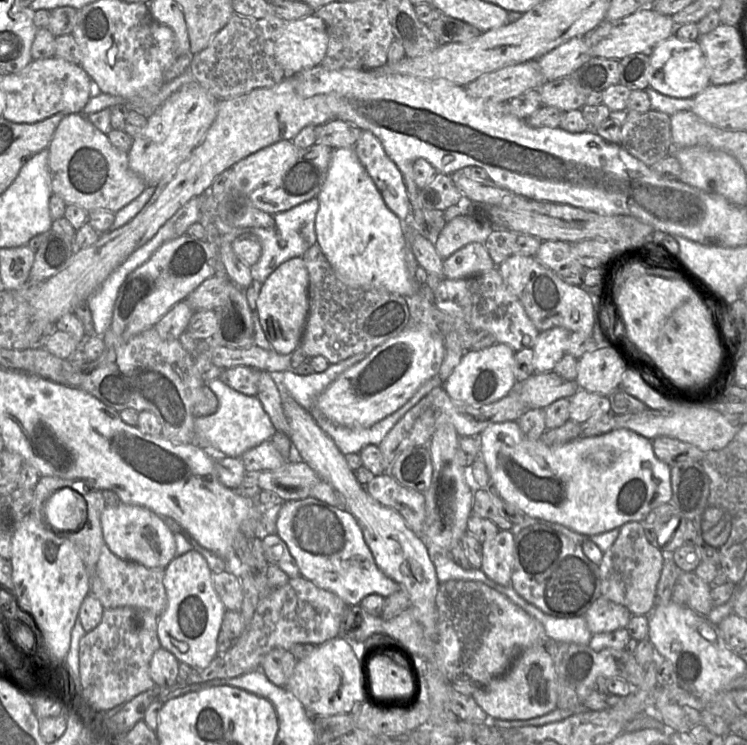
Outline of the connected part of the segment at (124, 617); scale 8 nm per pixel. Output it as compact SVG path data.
M123 606L104 609L96 628L79 642L80 705L81 713L107 712L156 684L150 678L152 656L161 645L157 636L158 616L146 608Z

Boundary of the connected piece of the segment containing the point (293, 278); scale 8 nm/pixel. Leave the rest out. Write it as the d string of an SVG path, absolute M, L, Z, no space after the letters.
M302 257L280 264L261 285L256 314L271 349L279 354L291 355L300 345L309 311L308 287L308 271Z

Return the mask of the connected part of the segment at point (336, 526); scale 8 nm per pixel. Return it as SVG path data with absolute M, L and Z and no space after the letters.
M311 496L284 501L275 533L287 545L300 575L319 588L334 593L347 605L359 605L369 594L386 598L400 588L377 567L356 518L343 507L331 506Z

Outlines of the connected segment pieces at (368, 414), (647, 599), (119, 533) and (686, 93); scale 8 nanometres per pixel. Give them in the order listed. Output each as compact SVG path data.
M425 324L411 325L342 372L318 397L316 407L338 425L351 428L369 427L399 409L425 382L437 376L444 357L445 344L441 334L434 333Z
M633 521L624 524L620 528L618 538L603 553L599 563L601 596L625 606L632 616L649 615L655 607L657 584L665 555L647 540L640 522Z
M124 503L105 506L100 520L106 546L123 560L136 562L148 568L166 568L176 556L174 533L160 516L147 508Z
M672 35L650 51L649 86L675 98L693 98L710 84L709 65L698 41L682 41Z

